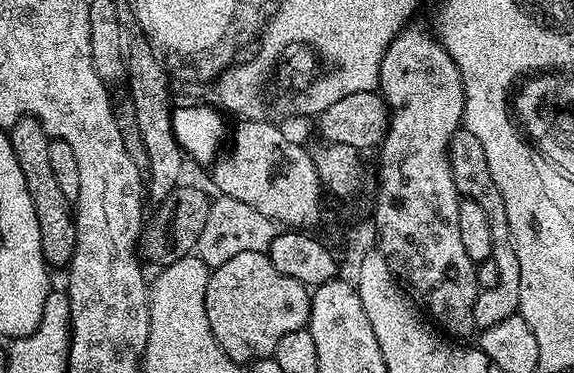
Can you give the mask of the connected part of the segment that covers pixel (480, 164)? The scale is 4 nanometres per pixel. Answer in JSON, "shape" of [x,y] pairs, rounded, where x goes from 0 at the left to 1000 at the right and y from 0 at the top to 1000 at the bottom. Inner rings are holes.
{"shape":[[[814,349],[791,357],[780,394],[780,432],[787,448],[787,475],[794,491],[796,515],[803,528],[833,542],[833,552],[847,563],[847,584],[854,584],[854,627],[861,638],[857,694],[868,718],[868,745],[861,767],[831,780],[829,807],[822,823],[822,866],[831,882],[841,885],[901,845],[906,834],[902,681],[895,670],[875,520],[854,466],[854,445],[847,445],[847,402],[840,402],[840,381],[833,381],[833,370],[826,370],[826,359]]]}

